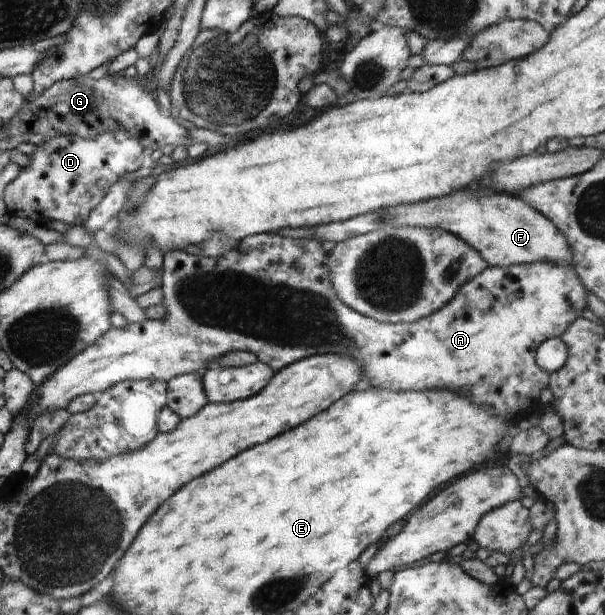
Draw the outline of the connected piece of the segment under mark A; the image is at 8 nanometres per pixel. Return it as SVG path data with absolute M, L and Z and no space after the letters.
M263 233L252 234L239 241L238 245L232 250L227 251L225 248L222 252L222 257L207 258L200 255L191 255L181 248L167 250L164 253L164 261L162 264L162 279L161 291L163 291L163 305L167 307L167 315L157 320L147 320L143 323L129 323L127 327L111 328L107 333L103 333L101 337L93 345L89 345L75 355L73 359L69 359L63 367L59 367L45 383L41 383L41 387L29 395L27 405L21 409L21 414L27 419L31 419L29 423L29 431L33 429L34 422L39 415L54 412L59 409L67 409L67 405L80 395L85 394L100 394L102 391L107 391L113 385L117 385L122 381L141 381L150 379L151 381L168 381L172 377L183 375L186 373L201 373L213 365L219 357L227 355L227 353L235 353L235 351L244 351L252 353L257 357L261 363L266 363L275 372L280 369L291 365L296 361L301 361L305 357L313 357L313 355L341 355L341 357L351 357L353 361L357 361L363 369L364 375L361 373L361 379L365 377L371 381L371 387L375 389L385 389L385 391L425 391L425 389L449 389L457 395L463 395L465 399L469 399L471 403L475 403L477 407L485 407L489 411L489 415L505 419L515 424L523 417L531 413L537 413L541 395L541 391L548 387L549 372L541 369L536 362L536 351L539 344L549 338L561 337L563 332L567 331L567 327L583 315L583 311L587 308L587 301L585 295L589 293L575 269L571 264L562 262L534 262L529 264L516 264L511 266L488 266L480 275L474 279L470 279L463 287L455 294L455 297L431 315L414 321L413 323L385 323L375 321L375 319L361 315L354 309L347 307L343 301L339 301L333 289L331 289L331 281L328 279L328 270L325 266L327 253L322 249L322 243L317 242L314 238L311 239L291 239L276 235L276 233Z

